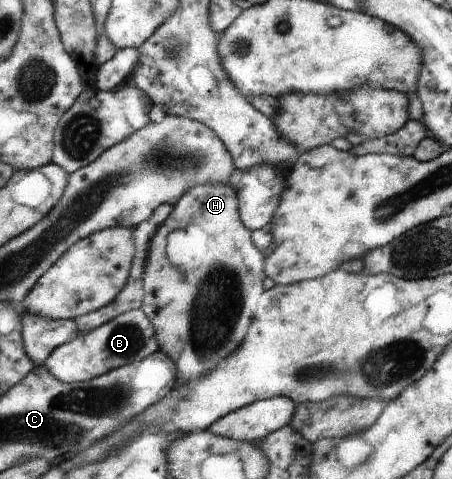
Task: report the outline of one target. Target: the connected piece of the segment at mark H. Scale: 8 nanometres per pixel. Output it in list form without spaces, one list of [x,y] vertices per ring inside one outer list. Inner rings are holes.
[[[197,184],[192,186],[178,200],[171,210],[168,218],[156,237],[150,243],[148,261],[144,271],[144,289],[142,312],[150,317],[155,329],[155,337],[159,343],[160,351],[163,351],[176,362],[179,376],[177,386],[185,384],[189,380],[196,380],[204,374],[216,368],[217,363],[225,359],[232,351],[235,351],[244,335],[247,334],[251,324],[252,313],[258,309],[258,302],[264,294],[264,279],[266,273],[263,271],[265,257],[255,247],[251,239],[251,232],[244,227],[239,219],[238,193],[234,187],[229,185]],[[196,225],[198,231],[206,235],[206,251],[202,256],[202,263],[194,270],[177,269],[168,258],[166,247],[167,237],[170,231],[176,229],[188,229]]]

